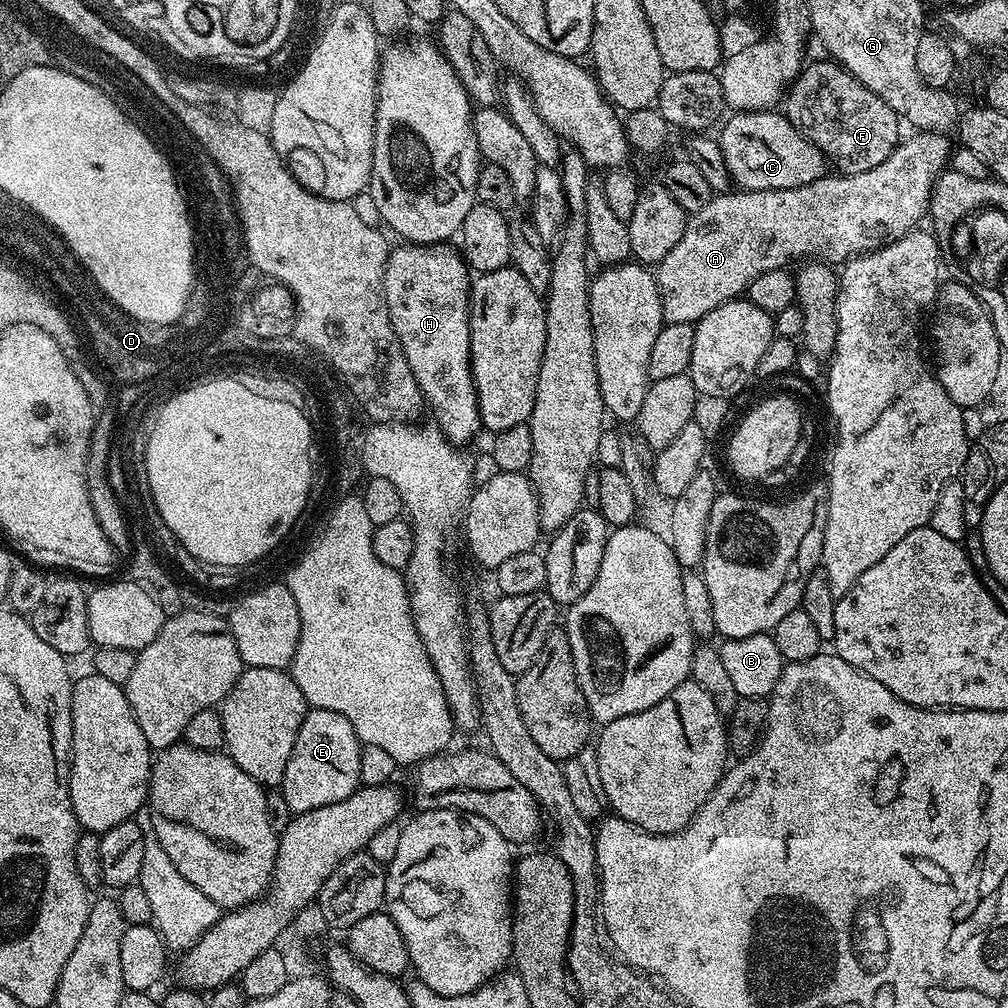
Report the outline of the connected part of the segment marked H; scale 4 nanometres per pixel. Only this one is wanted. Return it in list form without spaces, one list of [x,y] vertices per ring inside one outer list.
[[[407,242],[399,245],[401,248],[393,247],[388,253],[388,261],[384,264],[384,301],[388,307],[388,317],[394,328],[394,334],[402,346],[402,354],[406,354],[406,362],[410,364],[410,370],[420,387],[420,393],[424,395],[425,405],[432,407],[432,416],[435,427],[445,436],[450,443],[457,446],[465,446],[476,436],[476,431],[481,431],[480,411],[478,410],[478,398],[476,387],[472,381],[472,355],[470,354],[470,322],[468,321],[468,310],[470,307],[470,293],[472,291],[472,280],[470,269],[464,263],[463,255],[451,243],[442,244],[409,244]]]

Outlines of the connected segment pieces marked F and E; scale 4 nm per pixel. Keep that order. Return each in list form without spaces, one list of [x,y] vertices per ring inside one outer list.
[[[823,59],[817,64],[805,63],[800,75],[796,77],[796,81],[790,85],[783,97],[782,111],[788,121],[823,154],[824,159],[837,173],[846,176],[866,174],[874,170],[874,166],[886,162],[886,158],[890,158],[890,154],[900,143],[901,117],[897,116],[896,111],[890,106],[886,106],[886,102],[882,102],[878,94],[874,94],[866,86],[862,86],[862,82],[855,80],[845,68],[841,68],[831,59]]]
[[[321,708],[309,710],[298,730],[290,762],[286,762],[282,795],[286,798],[288,809],[293,814],[299,814],[350,798],[350,794],[362,784],[359,774],[361,747],[354,726],[350,726],[342,714]]]

